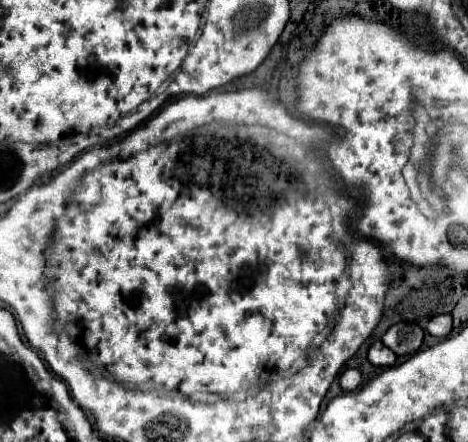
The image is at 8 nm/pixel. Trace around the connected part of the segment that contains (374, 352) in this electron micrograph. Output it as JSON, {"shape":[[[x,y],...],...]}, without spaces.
{"shape":[[[376,340],[368,350],[368,360],[374,366],[392,366],[396,362],[396,354],[388,346],[384,346],[380,340]]]}

